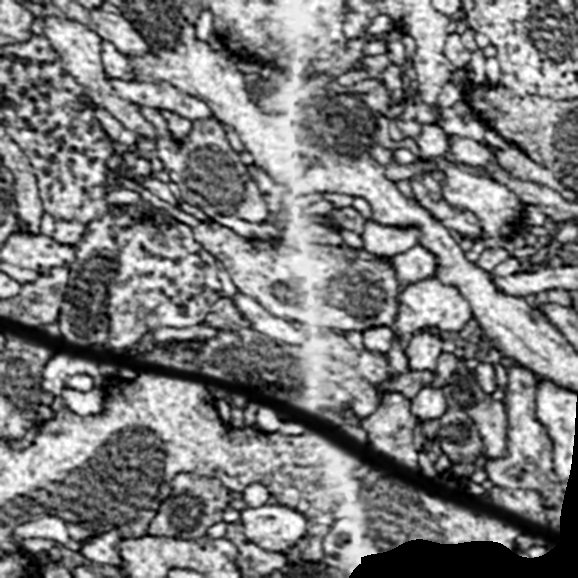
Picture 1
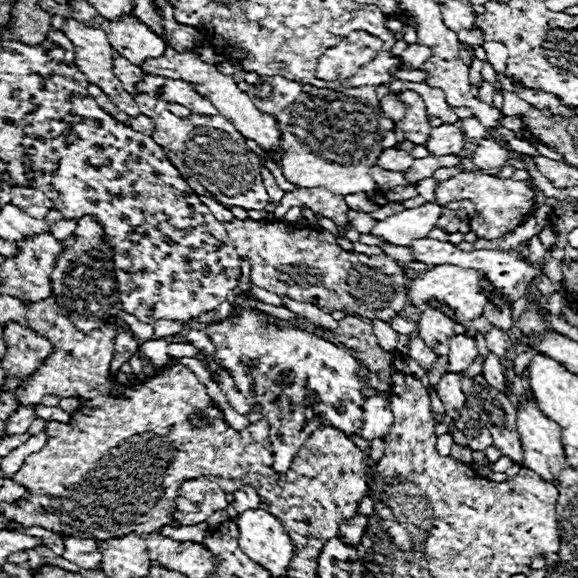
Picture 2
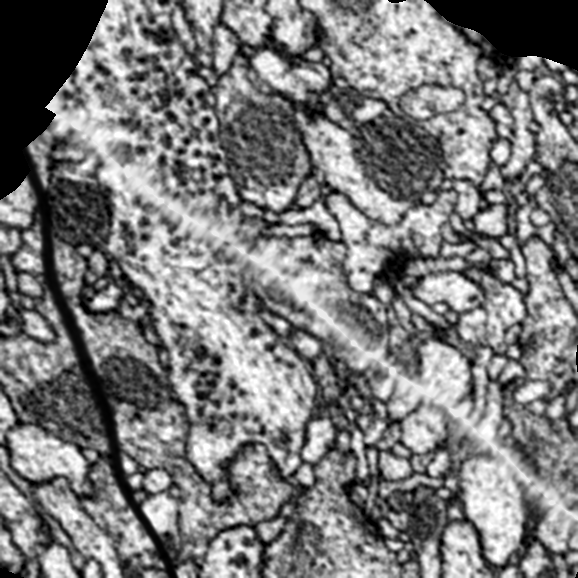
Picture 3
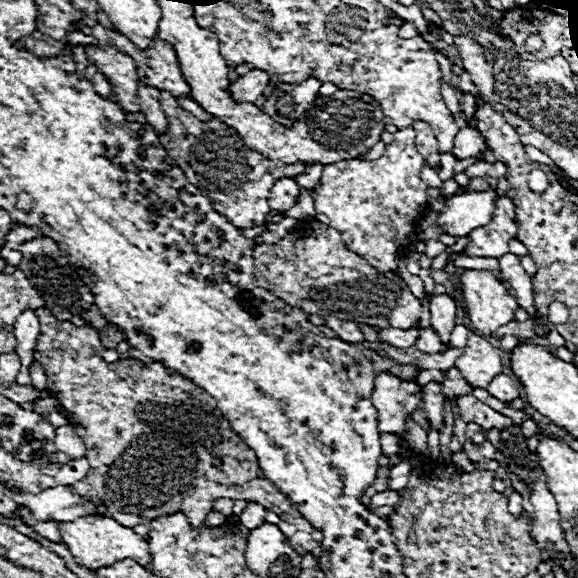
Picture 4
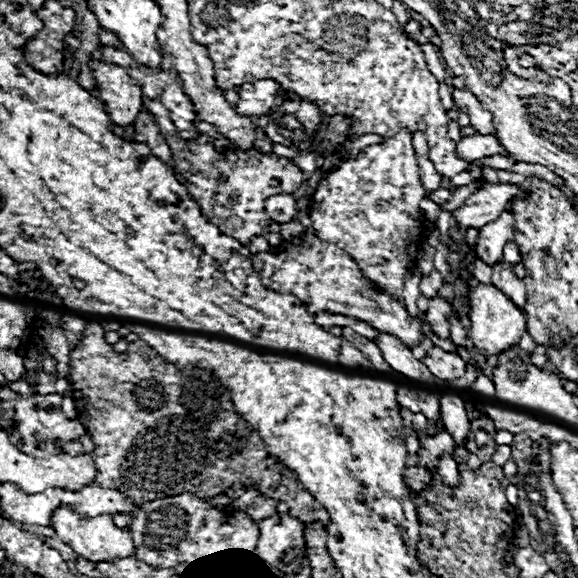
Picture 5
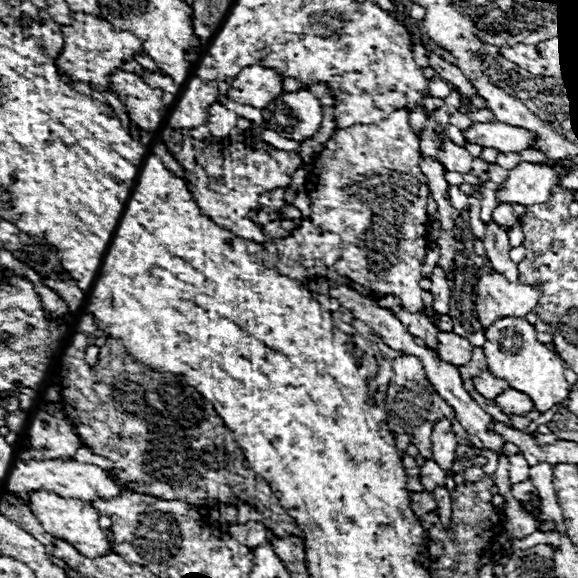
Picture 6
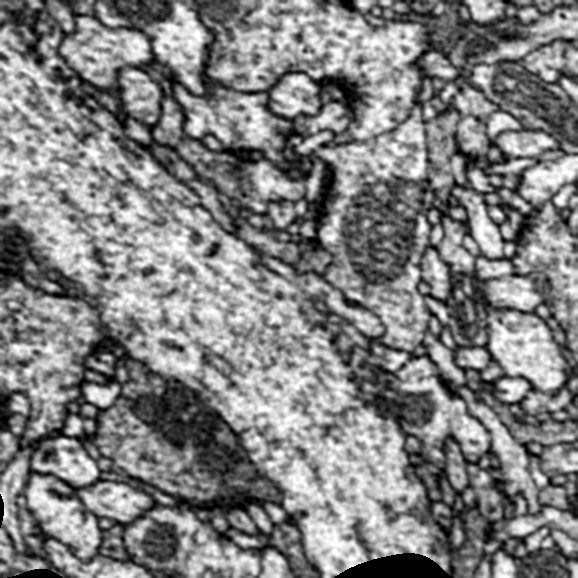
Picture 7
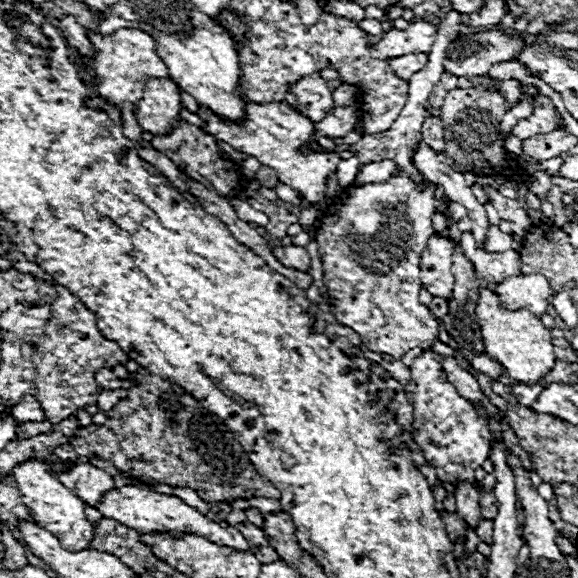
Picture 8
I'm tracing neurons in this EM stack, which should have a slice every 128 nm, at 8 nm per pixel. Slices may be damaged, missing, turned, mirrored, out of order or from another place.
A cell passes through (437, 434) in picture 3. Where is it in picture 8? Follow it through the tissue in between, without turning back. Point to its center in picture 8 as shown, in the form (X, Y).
(525, 395)

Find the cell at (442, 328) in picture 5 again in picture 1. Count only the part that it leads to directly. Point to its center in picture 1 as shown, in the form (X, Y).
(423, 350)

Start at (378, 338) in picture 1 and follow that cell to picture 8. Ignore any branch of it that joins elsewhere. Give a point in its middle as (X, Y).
(484, 364)

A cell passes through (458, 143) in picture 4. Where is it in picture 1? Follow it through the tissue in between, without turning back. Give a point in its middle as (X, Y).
(434, 143)

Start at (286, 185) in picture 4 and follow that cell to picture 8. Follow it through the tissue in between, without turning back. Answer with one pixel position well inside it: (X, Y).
(282, 214)

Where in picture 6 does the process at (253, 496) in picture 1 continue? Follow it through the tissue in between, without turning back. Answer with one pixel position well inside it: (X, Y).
(253, 535)

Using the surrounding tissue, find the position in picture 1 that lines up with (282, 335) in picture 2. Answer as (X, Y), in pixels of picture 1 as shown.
(265, 363)

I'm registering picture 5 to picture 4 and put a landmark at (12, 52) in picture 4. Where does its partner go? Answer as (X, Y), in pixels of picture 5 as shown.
(1, 57)

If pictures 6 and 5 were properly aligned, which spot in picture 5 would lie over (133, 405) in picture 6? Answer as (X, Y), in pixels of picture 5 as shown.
(151, 402)

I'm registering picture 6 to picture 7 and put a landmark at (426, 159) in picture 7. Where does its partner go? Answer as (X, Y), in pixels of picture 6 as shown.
(420, 152)

